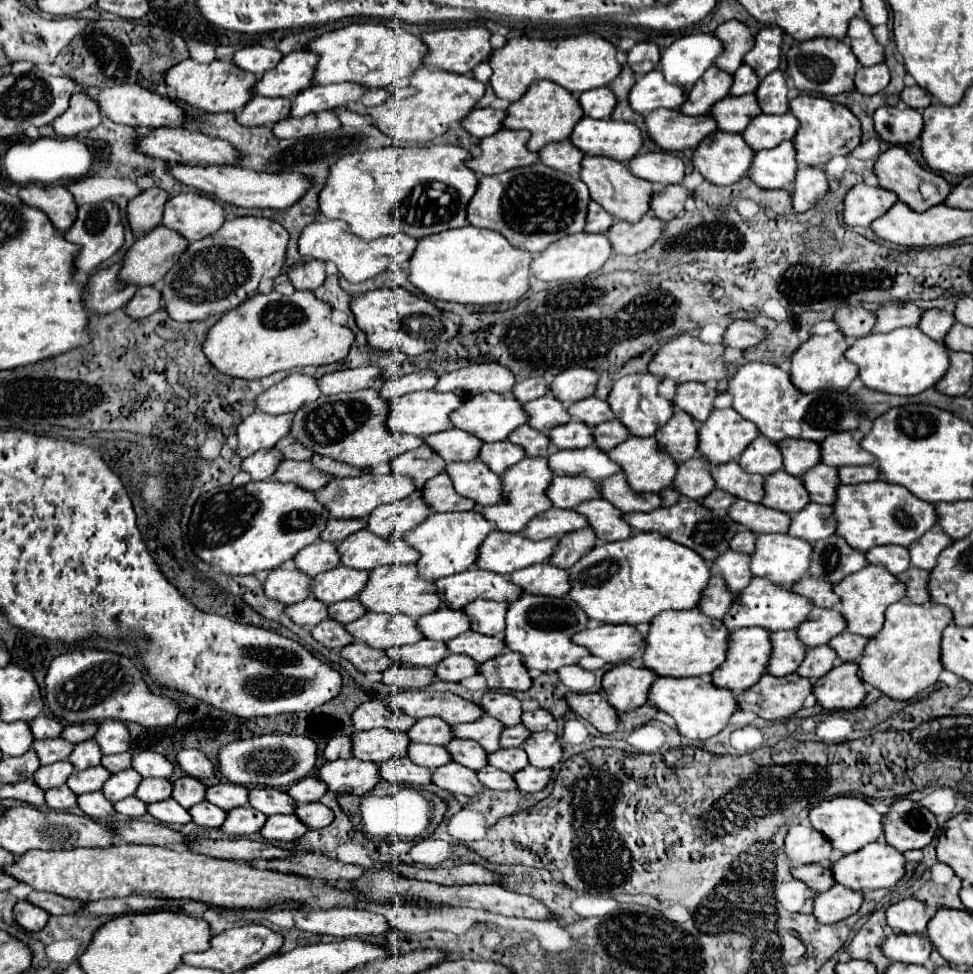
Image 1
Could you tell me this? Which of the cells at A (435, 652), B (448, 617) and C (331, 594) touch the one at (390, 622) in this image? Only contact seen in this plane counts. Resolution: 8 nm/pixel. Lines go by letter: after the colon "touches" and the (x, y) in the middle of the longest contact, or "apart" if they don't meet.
A: touches (406, 644)
B: touches (418, 629)
C: apart

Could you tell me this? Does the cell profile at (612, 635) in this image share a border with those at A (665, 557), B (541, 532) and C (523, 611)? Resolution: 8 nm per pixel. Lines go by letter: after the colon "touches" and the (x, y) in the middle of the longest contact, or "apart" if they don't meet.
A: touches (619, 624)
B: apart
C: touches (578, 644)

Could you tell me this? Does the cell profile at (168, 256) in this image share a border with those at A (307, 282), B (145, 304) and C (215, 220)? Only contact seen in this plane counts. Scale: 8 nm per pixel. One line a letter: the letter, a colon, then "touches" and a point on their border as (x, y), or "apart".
A: apart
B: touches (147, 285)
C: touches (176, 231)

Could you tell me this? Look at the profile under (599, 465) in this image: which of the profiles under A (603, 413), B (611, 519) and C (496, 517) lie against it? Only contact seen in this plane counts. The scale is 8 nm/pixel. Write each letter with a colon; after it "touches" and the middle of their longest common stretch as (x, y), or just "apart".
A: apart
B: apart
C: touches (548, 468)

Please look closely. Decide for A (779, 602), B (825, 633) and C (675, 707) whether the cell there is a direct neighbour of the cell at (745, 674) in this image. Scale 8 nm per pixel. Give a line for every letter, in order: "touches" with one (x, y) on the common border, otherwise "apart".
A: touches (751, 626)
B: apart
C: touches (723, 688)

